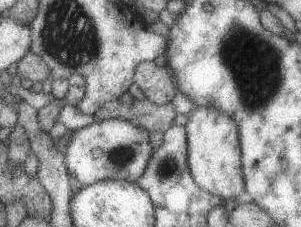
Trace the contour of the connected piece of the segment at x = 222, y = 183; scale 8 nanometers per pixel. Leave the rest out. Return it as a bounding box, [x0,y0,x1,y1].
[184,106,246,205]

